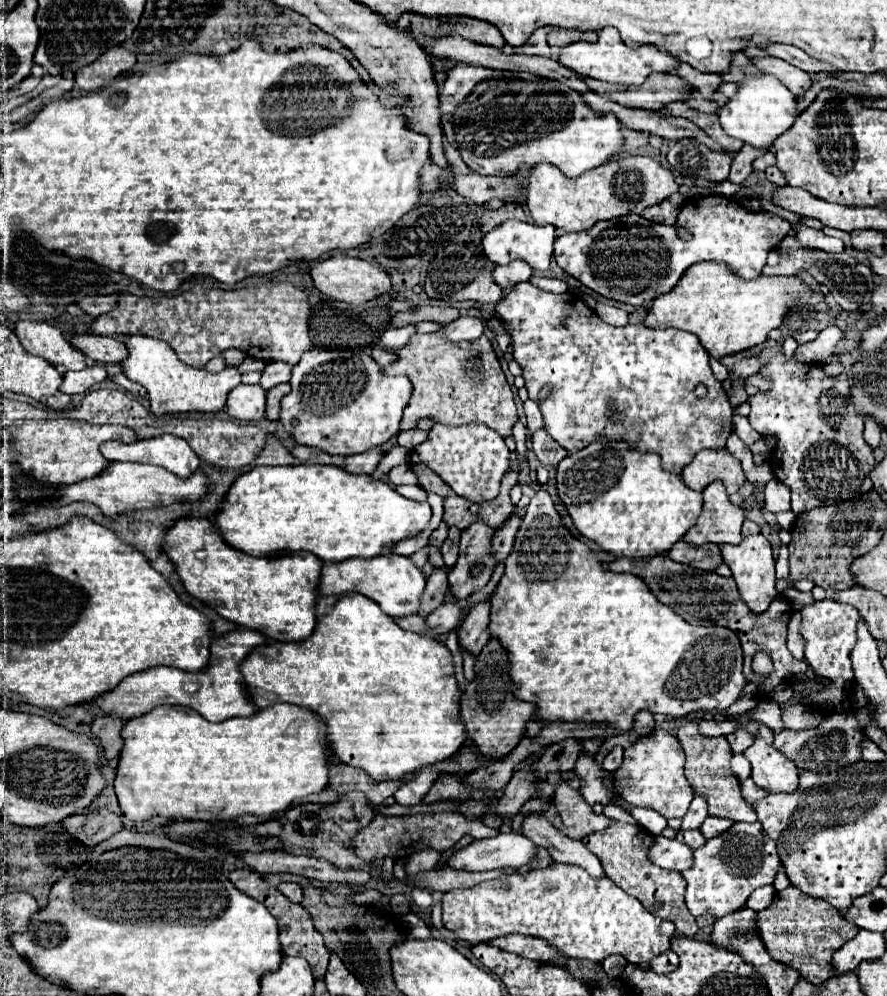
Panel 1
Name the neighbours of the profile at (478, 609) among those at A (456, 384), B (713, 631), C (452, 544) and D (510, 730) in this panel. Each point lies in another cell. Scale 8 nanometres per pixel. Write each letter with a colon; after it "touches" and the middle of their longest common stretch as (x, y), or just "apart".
A: apart
B: touches (489, 616)
C: apart
D: touches (482, 647)

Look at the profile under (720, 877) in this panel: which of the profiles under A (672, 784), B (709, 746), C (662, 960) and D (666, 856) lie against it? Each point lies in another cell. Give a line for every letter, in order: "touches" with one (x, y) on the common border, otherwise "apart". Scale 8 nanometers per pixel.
A: apart
B: touches (745, 821)
C: apart
D: touches (692, 863)

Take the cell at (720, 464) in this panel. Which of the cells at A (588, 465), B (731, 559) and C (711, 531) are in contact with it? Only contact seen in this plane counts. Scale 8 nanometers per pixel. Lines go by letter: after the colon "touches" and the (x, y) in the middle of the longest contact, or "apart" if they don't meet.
A: touches (689, 486)
B: apart
C: touches (718, 480)

